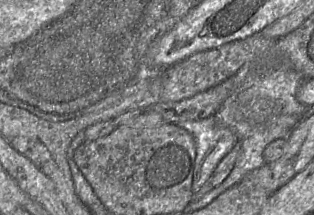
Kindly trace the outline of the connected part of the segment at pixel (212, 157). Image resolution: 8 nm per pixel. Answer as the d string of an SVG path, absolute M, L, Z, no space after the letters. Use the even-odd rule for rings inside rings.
M213 115L204 119L178 122L194 137L197 147L193 191L198 190L212 175L219 162L238 143L235 133L219 123Z

